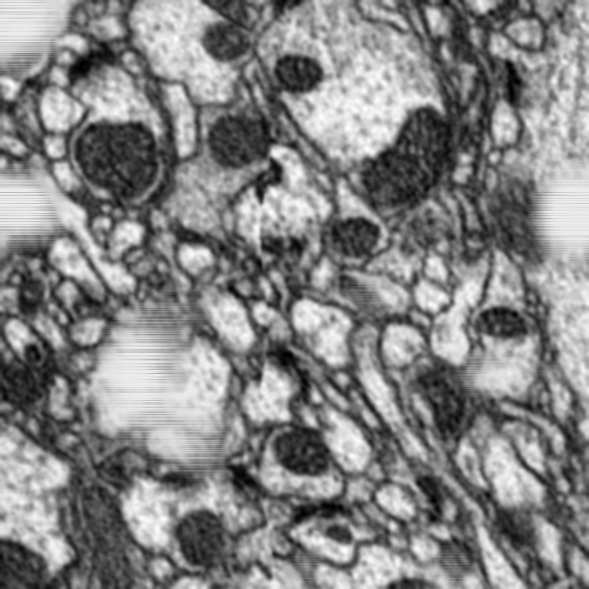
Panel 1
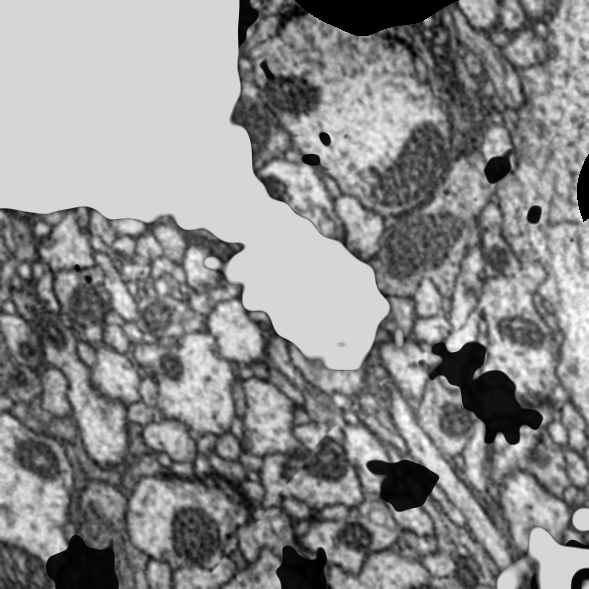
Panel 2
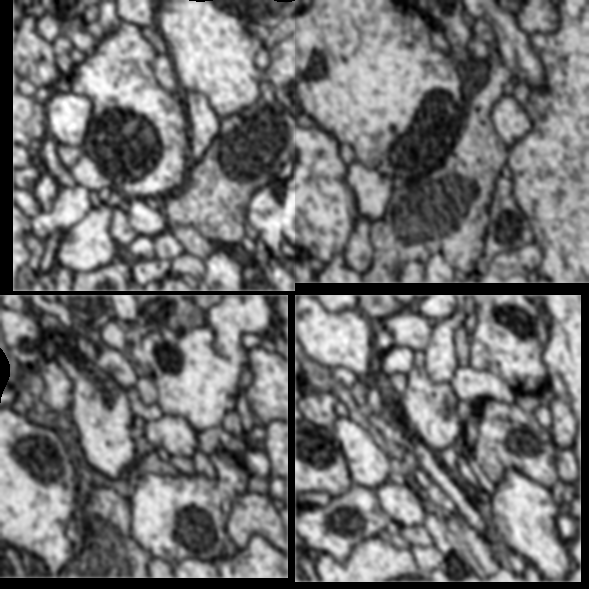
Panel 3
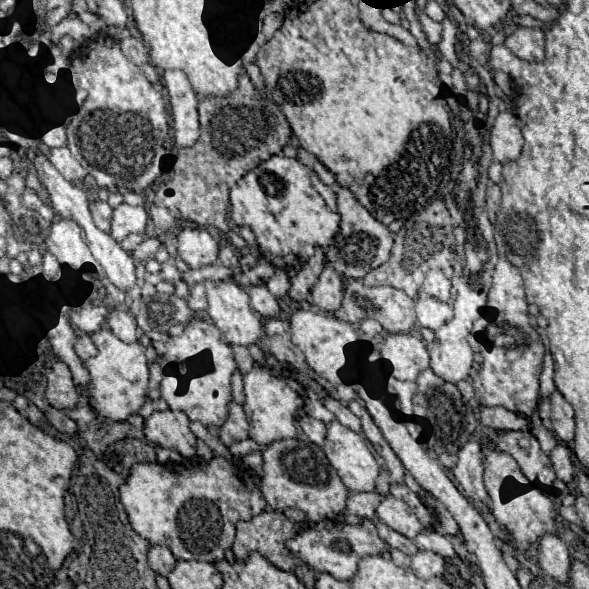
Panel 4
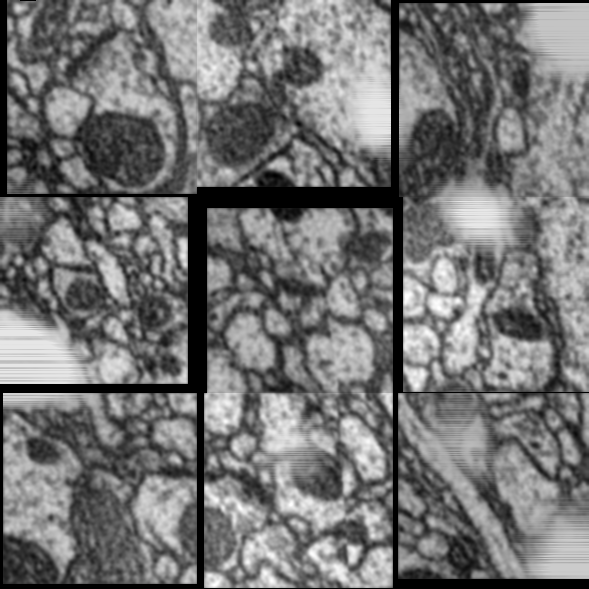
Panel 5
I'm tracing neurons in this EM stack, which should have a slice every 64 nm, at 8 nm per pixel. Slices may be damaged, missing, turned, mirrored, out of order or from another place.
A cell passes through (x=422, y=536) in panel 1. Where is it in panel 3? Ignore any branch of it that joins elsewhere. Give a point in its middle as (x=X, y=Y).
(x=429, y=558)

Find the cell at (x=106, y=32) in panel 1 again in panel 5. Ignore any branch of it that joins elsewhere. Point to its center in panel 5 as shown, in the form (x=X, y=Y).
(x=123, y=16)

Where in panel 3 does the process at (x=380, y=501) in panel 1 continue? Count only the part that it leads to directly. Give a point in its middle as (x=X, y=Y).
(x=399, y=502)

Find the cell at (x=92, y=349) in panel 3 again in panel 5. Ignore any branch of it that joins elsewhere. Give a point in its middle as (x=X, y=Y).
(x=81, y=349)

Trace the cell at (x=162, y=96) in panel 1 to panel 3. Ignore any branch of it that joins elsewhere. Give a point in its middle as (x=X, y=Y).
(x=205, y=123)

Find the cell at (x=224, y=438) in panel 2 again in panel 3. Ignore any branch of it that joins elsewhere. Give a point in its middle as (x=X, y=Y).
(x=231, y=421)

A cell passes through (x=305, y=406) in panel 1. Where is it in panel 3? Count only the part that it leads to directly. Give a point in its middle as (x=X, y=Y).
(x=317, y=408)

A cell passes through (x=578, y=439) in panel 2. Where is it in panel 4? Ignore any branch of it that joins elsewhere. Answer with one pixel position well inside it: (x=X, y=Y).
(x=563, y=418)

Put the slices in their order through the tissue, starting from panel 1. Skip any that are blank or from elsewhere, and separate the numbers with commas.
1, 4, 5, 2, 3

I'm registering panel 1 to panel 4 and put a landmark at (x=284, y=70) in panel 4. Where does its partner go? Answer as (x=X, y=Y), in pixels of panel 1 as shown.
(x=283, y=57)

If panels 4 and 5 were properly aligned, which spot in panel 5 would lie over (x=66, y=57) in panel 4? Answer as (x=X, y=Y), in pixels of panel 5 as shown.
(x=73, y=66)

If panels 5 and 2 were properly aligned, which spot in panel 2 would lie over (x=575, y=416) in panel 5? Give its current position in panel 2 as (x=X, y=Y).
(x=578, y=430)

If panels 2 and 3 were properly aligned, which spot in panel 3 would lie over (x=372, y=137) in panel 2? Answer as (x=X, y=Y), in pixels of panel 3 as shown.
(x=381, y=104)

